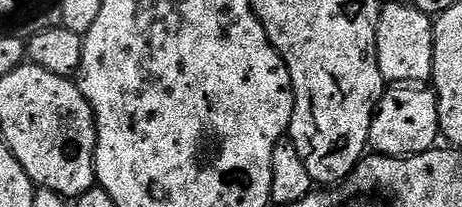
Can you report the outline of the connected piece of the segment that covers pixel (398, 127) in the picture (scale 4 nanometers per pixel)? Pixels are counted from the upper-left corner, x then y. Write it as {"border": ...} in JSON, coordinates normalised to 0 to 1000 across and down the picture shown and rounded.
{"border":[[[859,406],[835,430],[825,498],[816,507],[803,580],[799,705],[818,744],[879,763],[939,720],[948,700],[952,643],[944,449],[903,406]]]}

